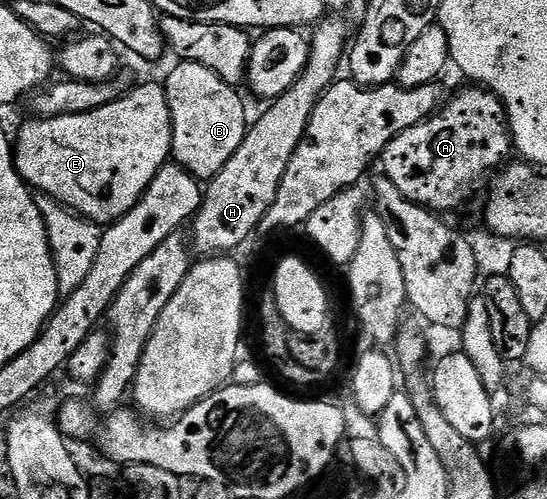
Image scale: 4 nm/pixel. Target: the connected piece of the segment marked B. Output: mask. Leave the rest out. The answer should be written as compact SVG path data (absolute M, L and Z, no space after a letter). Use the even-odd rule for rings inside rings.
M176 63L163 87L172 120L171 160L190 176L207 183L226 167L248 134L250 116L244 110L244 101L236 94L237 86L228 85L210 67L202 67L202 63Z

